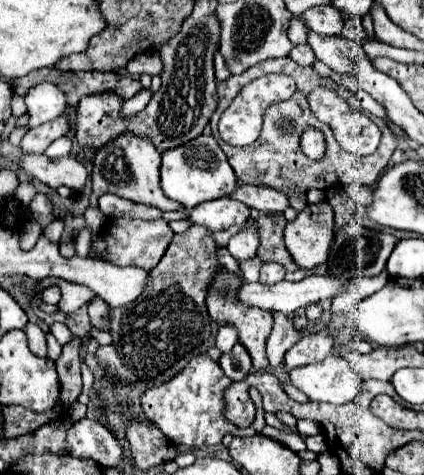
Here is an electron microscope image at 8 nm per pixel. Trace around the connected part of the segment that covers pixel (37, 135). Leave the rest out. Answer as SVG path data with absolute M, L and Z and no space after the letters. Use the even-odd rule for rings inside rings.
M61 115L61 117L53 119L51 123L43 123L35 129L29 129L29 133L21 141L21 151L43 153L55 139L69 135L69 131L71 131L71 123L69 123L67 115Z

